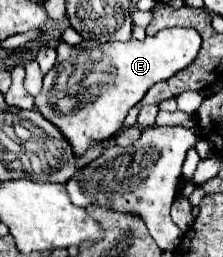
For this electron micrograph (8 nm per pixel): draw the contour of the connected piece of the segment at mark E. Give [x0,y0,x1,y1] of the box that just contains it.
[36,27,200,157]

